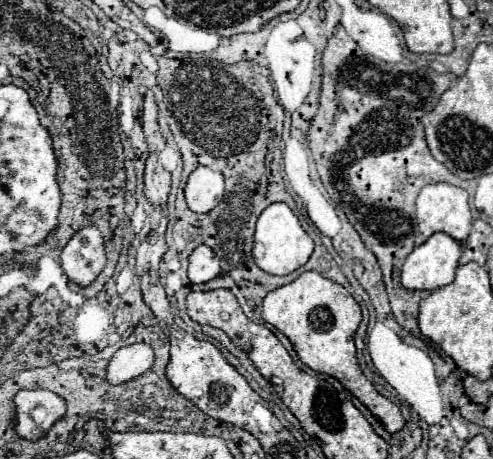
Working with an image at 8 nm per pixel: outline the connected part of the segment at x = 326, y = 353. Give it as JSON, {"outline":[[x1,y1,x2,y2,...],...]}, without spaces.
{"outline":[[306,271,292,283,270,291,264,297,262,319,282,331,294,345,300,361,318,373,338,379,354,397,358,397,368,411,384,425,386,431,396,433,404,427,404,417,392,401,382,397,374,385,364,377,356,359,354,333,362,321,362,311,356,299,338,283,322,277,316,271]]}

